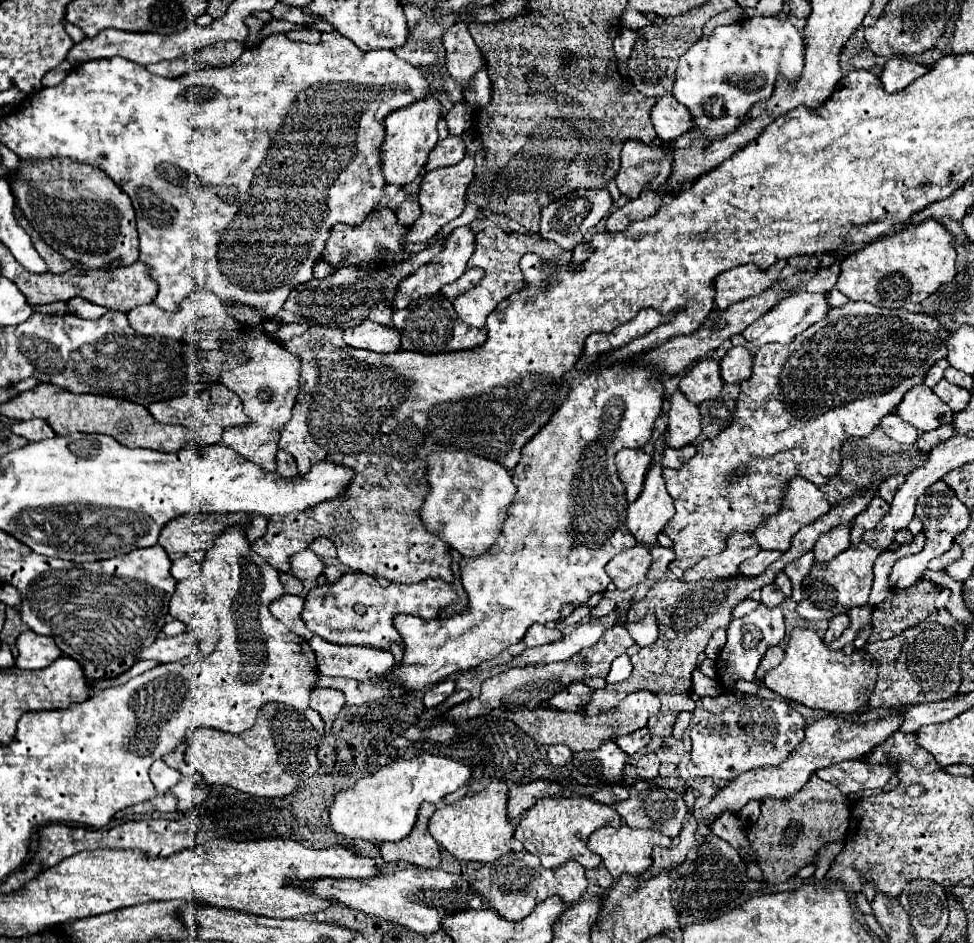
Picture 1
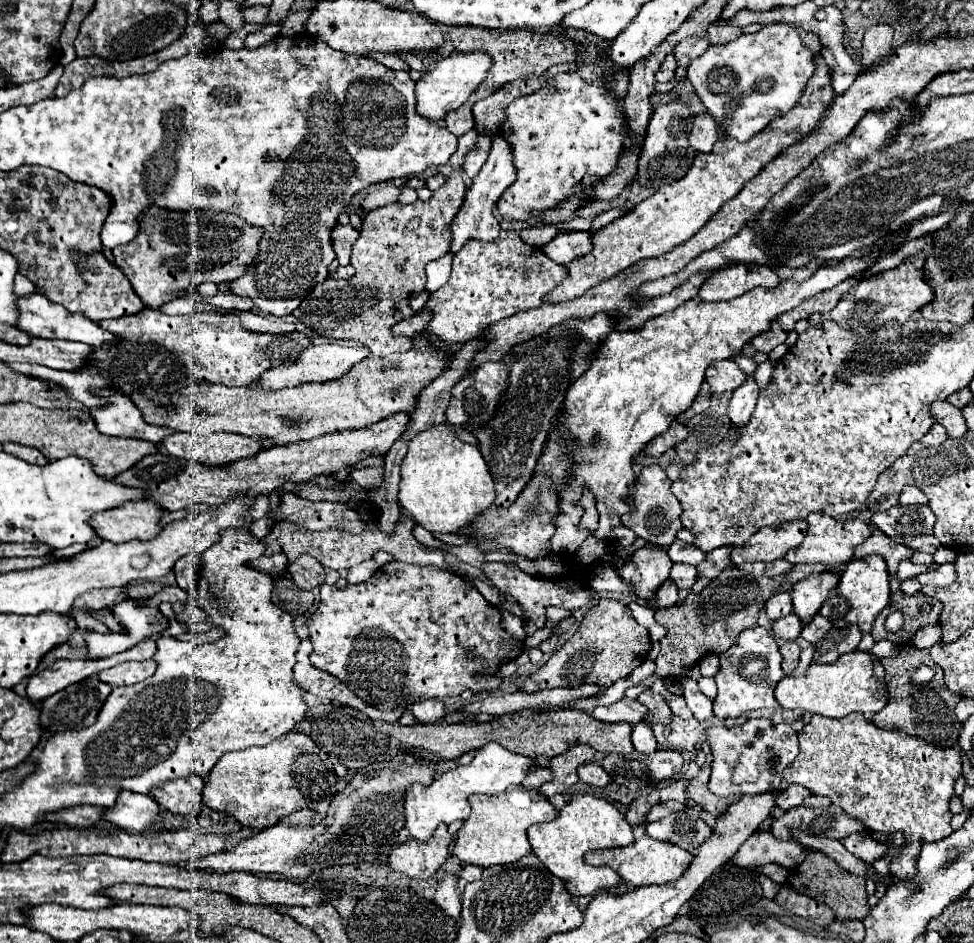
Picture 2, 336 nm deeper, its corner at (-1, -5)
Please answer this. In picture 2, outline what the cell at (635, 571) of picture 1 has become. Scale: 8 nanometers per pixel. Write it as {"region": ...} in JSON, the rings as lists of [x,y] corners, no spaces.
{"region":[[[672,564],[672,572],[670,572],[670,580],[680,588],[680,590],[686,590],[694,584],[698,572],[696,572],[696,566],[692,564]]]}

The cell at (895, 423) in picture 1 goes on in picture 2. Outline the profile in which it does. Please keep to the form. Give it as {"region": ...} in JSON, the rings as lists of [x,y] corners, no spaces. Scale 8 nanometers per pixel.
{"region":[[[934,424],[934,426],[924,434],[924,438],[920,440],[920,444],[922,444],[922,446],[938,446],[938,444],[942,444],[946,438],[948,438],[948,436],[946,436],[946,430],[944,430],[940,424]]]}

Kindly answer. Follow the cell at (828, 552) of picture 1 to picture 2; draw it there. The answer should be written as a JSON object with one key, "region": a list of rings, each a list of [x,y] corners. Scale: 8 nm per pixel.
{"region":[[[824,570],[824,572],[814,572],[806,576],[804,580],[794,584],[792,590],[792,604],[794,604],[794,614],[800,616],[802,622],[808,622],[810,616],[814,616],[822,602],[826,600],[828,592],[838,584],[840,574],[834,570]]]}

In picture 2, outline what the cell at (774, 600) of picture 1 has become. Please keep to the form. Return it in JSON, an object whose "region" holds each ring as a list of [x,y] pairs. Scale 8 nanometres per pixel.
{"region":[[[790,614],[790,616],[784,616],[784,618],[778,618],[772,626],[772,632],[776,638],[786,638],[786,640],[794,640],[802,630],[802,622],[796,614]]]}

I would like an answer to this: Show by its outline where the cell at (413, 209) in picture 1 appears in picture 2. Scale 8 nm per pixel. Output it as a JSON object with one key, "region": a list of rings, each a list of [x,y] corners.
{"region":[[[384,186],[378,190],[372,190],[366,194],[366,198],[362,200],[362,208],[364,210],[376,210],[382,208],[386,204],[394,204],[400,198],[400,188],[396,186]]]}

